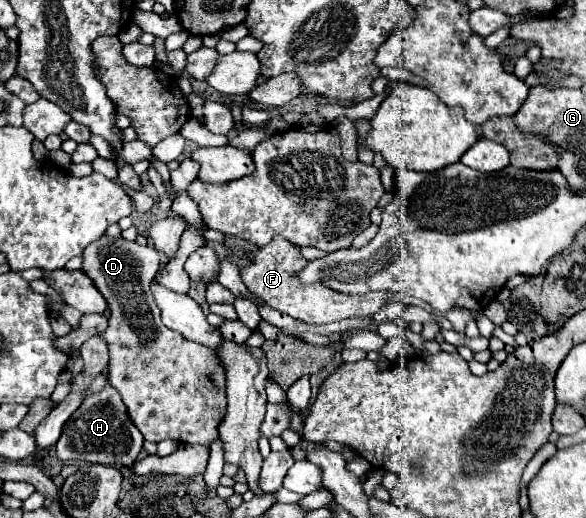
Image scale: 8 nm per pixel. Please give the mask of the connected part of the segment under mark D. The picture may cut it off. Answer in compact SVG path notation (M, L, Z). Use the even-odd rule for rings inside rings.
M101 235L83 251L81 271L95 283L109 305L109 327L101 333L111 353L109 383L119 391L127 415L147 441L173 439L181 443L211 445L217 437L217 427L225 415L225 373L219 367L217 355L199 343L183 339L161 323L159 307L151 293L151 283L159 271L159 253L151 245L139 245L125 237Z

